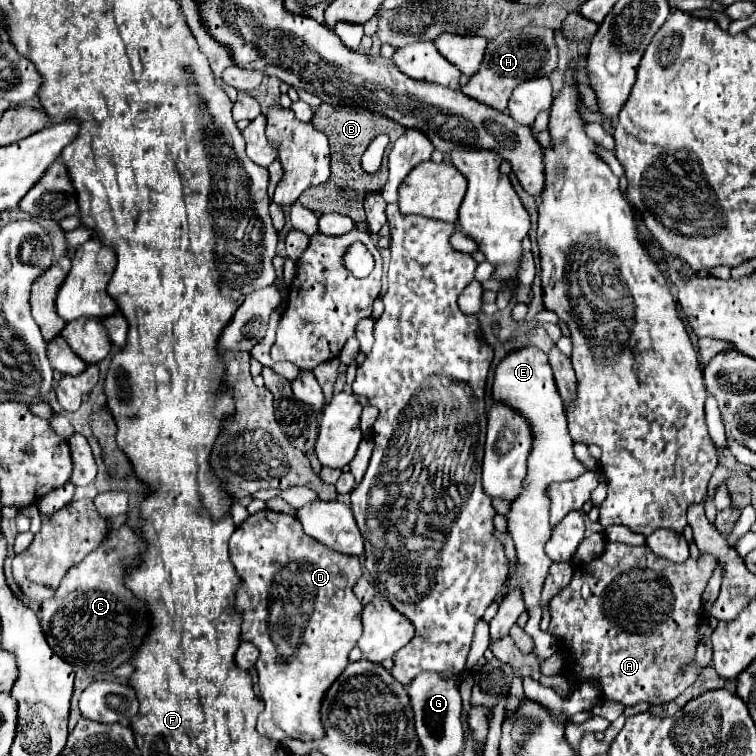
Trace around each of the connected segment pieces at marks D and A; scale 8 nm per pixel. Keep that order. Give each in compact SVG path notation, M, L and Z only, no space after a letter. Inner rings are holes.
M264 509L260 513L254 513L250 515L230 537L230 559L236 567L236 573L240 577L240 587L236 591L236 603L234 603L234 611L242 615L242 631L240 631L240 639L242 641L250 641L254 643L258 649L260 649L260 657L256 661L256 671L258 671L258 687L260 687L260 693L262 693L262 701L264 701L264 713L258 717L258 733L264 735L264 721L318 721L320 729L318 729L318 735L290 735L290 739L300 739L300 741L316 741L320 737L324 737L324 727L322 727L322 721L320 721L320 707L322 707L322 699L326 695L326 691L330 689L330 685L340 677L340 673L346 669L346 665L350 663L348 661L348 653L350 649L356 645L356 641L360 639L362 635L362 621L360 621L360 615L362 615L362 609L364 605L354 597L352 593L352 587L354 583L362 577L362 567L360 567L360 561L358 557L352 557L352 555L344 555L344 553L338 553L318 541L314 541L312 537L308 537L304 531L302 531L302 525L296 517L292 515L286 515L286 513L276 513L276 511L270 511L270 509Z
M608 541L598 559L576 567L570 585L564 587L548 605L552 617L548 631L556 639L568 643L564 651L568 677L576 683L596 679L600 683L602 699L618 701L622 705L636 705L638 701L662 705L684 693L700 673L700 669L692 665L698 645L696 631L704 619L702 593L716 565L718 559L708 553L702 553L698 559L686 559L686 563L672 563L654 555L648 545L630 547ZM684 665L688 665L688 671L678 675Z

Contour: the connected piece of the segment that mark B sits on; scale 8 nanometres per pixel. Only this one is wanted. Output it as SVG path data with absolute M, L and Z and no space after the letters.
M322 105L314 119L312 125L318 127L318 131L326 133L330 137L330 149L332 149L332 167L330 167L330 177L324 185L310 187L306 193L302 193L300 201L304 207L320 213L340 213L346 215L354 221L362 219L362 197L368 191L380 191L382 185L386 183L386 177L362 177L360 169L360 157L362 151L370 145L370 141L378 135L374 129L374 123L382 123L384 119L378 113L372 113L368 109L358 109L358 107L332 107L332 105Z

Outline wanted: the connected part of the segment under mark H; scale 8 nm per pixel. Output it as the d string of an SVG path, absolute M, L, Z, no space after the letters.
M524 27L520 31L502 31L496 39L490 41L490 49L486 49L486 57L482 61L482 69L470 77L470 81L462 87L462 93L484 101L486 105L506 111L508 99L516 85L544 77L556 69L558 63L558 49L554 41L556 31L550 27Z

